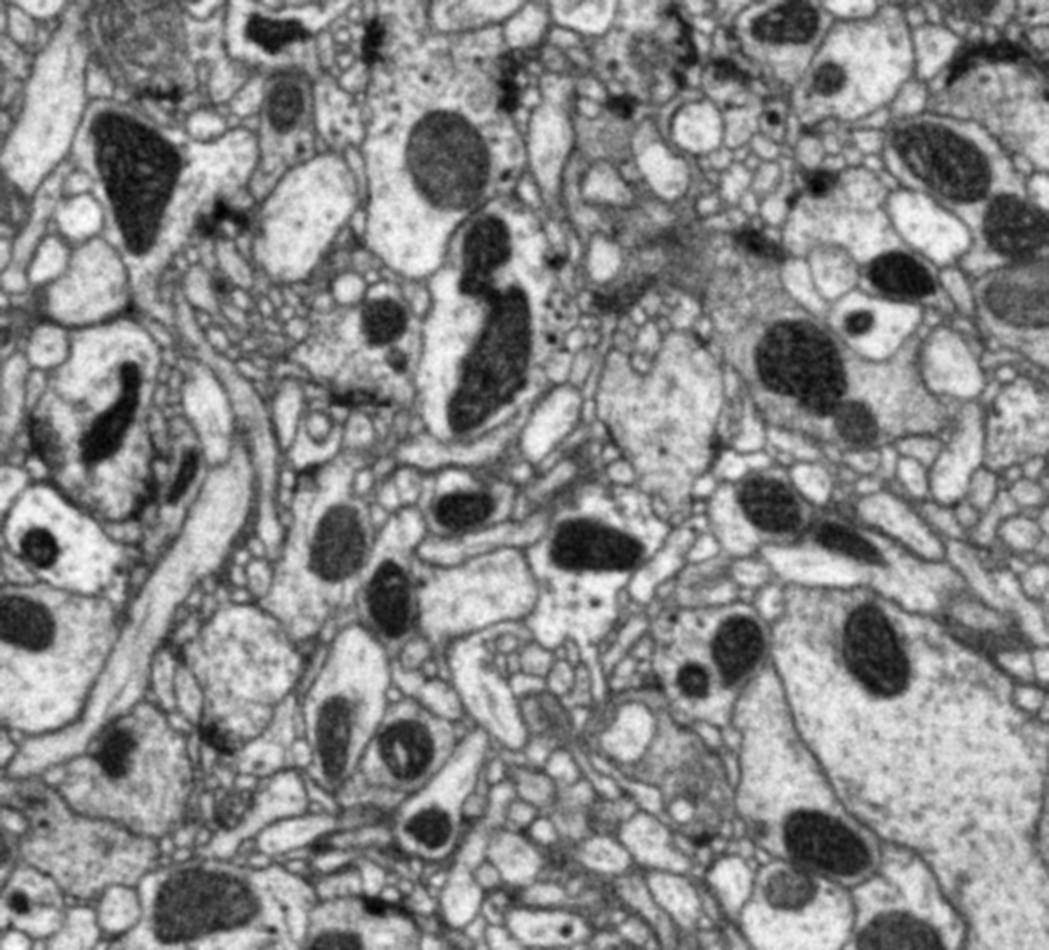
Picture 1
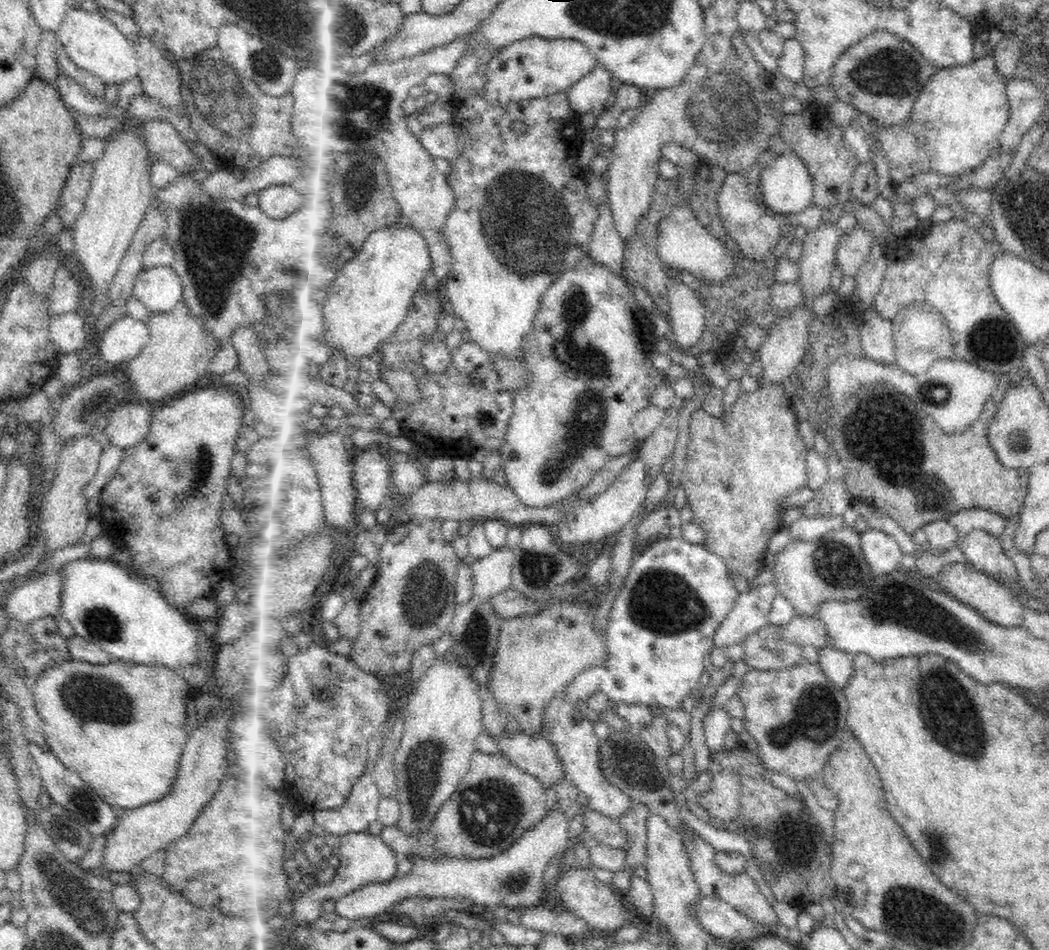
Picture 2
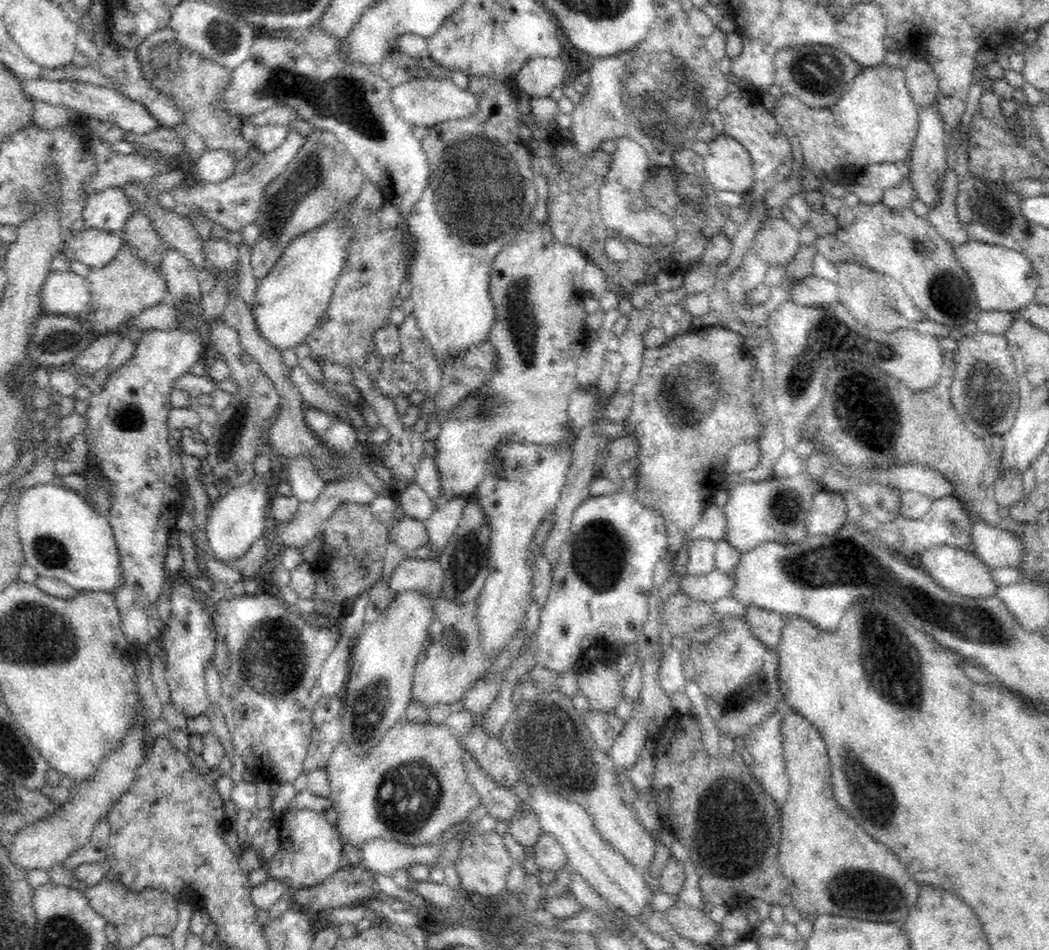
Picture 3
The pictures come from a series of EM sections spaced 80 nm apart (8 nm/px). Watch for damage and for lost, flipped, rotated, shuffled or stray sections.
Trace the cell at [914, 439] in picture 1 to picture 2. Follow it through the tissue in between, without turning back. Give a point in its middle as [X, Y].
[972, 520]

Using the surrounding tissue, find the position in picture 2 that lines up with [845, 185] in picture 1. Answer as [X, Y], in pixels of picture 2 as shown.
[938, 242]

